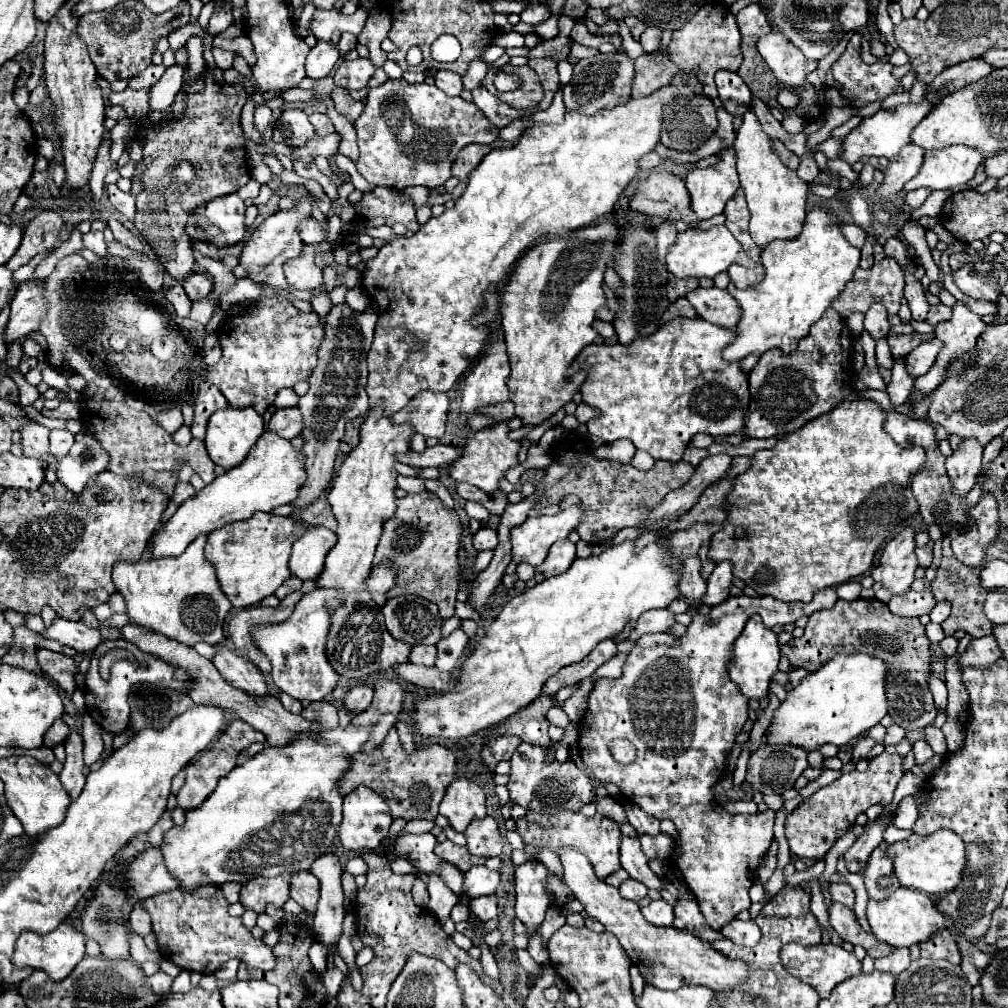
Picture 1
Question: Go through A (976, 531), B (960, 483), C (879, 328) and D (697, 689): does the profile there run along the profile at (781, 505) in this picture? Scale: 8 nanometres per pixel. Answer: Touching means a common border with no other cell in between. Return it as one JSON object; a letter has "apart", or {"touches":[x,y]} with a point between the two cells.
{"A":{"touches":[912,483]},"B":"apart","C":"apart","D":{"touches":[796,600]}}

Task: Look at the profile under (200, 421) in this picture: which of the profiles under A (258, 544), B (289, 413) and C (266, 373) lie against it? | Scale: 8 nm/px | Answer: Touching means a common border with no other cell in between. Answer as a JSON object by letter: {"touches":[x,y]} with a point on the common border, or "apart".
{"A":"apart","B":"apart","C":{"touches":[219,389]}}

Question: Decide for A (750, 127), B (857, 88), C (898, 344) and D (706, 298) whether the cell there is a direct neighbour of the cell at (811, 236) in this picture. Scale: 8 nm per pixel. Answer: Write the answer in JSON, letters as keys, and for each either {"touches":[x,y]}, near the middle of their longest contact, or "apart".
{"A":{"touches":[792,237]},"B":"apart","C":"apart","D":{"touches":[738,304]}}

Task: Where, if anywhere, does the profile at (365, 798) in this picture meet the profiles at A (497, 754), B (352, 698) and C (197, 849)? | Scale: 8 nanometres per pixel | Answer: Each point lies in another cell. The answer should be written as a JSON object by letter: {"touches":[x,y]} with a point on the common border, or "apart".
{"A":"apart","B":"apart","C":{"touches":[341,818]}}

